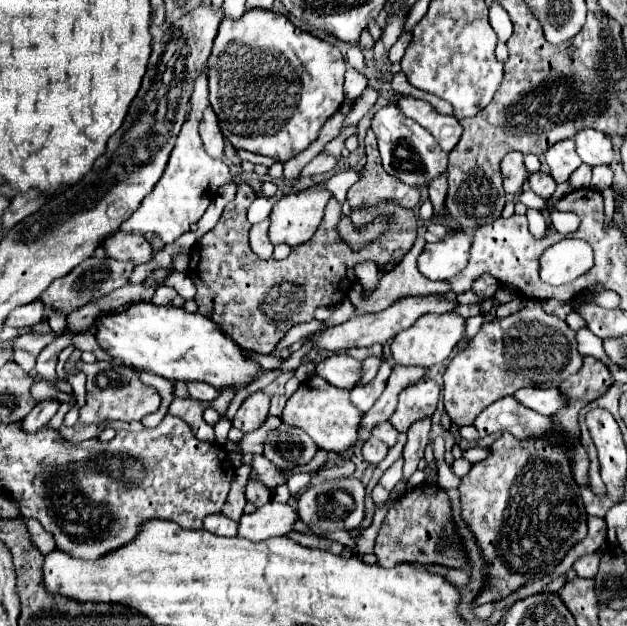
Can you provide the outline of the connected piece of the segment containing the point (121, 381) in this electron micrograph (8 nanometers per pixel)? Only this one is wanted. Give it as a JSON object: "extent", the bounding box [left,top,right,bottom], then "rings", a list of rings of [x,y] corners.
{"extent":[76,362,160,424],"rings":[[[78,362],[76,370],[86,374],[86,402],[80,406],[80,424],[100,424],[104,420],[142,420],[146,414],[160,408],[160,394],[156,388],[140,382],[138,372],[126,366],[116,366],[112,362]]]}

